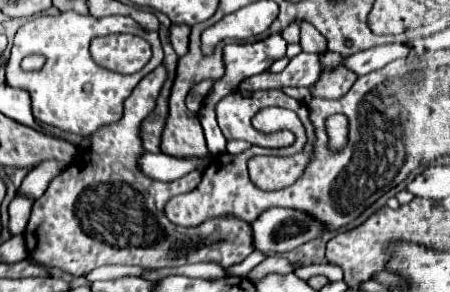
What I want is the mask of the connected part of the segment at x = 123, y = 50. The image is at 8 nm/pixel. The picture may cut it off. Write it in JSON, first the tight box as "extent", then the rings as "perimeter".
{"extent":[91,35,151,73],"perimeter":[[[105,35],[91,41],[91,57],[97,65],[117,73],[135,73],[151,59],[149,43],[135,35]]]}

